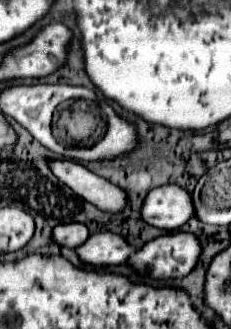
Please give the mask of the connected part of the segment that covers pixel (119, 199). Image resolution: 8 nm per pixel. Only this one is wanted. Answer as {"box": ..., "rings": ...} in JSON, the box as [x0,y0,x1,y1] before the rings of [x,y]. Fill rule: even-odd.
{"box":[52,159,128,213],"rings":[[[54,159],[52,161],[52,173],[66,183],[78,197],[84,201],[90,201],[92,205],[98,205],[98,209],[106,213],[122,213],[128,205],[128,195],[124,189],[116,187],[114,183],[102,179],[100,175],[88,171],[84,165],[70,161],[70,159]]]}

